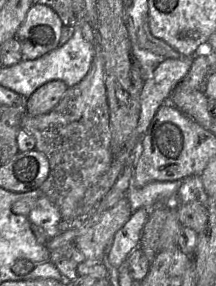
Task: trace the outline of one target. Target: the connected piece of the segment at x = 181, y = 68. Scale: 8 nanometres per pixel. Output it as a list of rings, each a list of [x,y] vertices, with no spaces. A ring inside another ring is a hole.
[[[193,57],[167,58],[144,80],[137,125],[140,140],[159,107],[166,103],[170,93],[188,73],[192,62]]]

